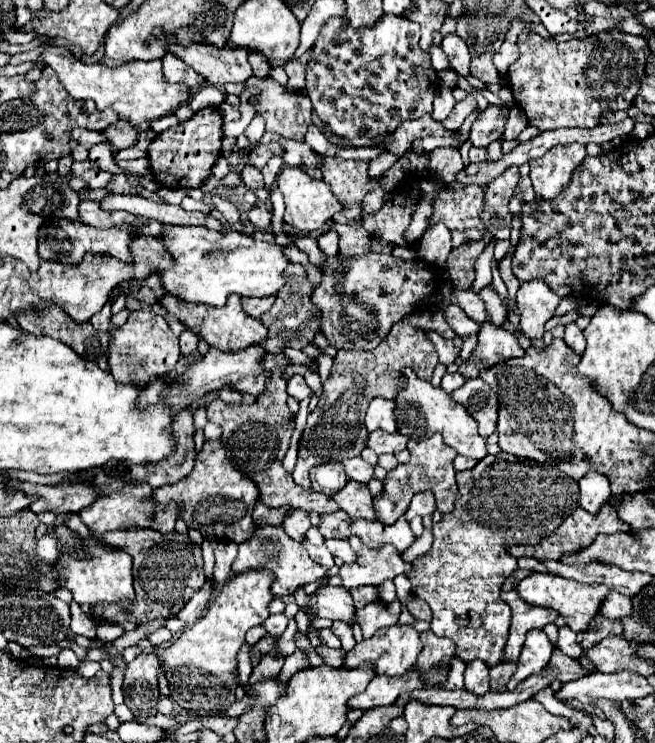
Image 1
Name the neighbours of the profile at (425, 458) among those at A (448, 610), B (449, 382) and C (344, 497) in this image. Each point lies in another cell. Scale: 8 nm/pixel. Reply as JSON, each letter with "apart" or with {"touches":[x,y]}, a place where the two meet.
{"A":{"touches":[455,496]},"B":"apart","C":{"touches":[373,508]}}

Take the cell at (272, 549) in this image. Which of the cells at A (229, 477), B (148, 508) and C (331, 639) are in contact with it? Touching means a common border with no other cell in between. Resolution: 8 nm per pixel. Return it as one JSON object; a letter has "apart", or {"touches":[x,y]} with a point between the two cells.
{"A":{"touches":[249,538]},"B":"apart","C":"apart"}

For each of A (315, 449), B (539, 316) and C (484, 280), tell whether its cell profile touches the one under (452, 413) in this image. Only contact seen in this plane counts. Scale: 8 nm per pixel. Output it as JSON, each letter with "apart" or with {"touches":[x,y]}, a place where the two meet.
{"A":{"touches":[402,382]},"B":"apart","C":"apart"}

